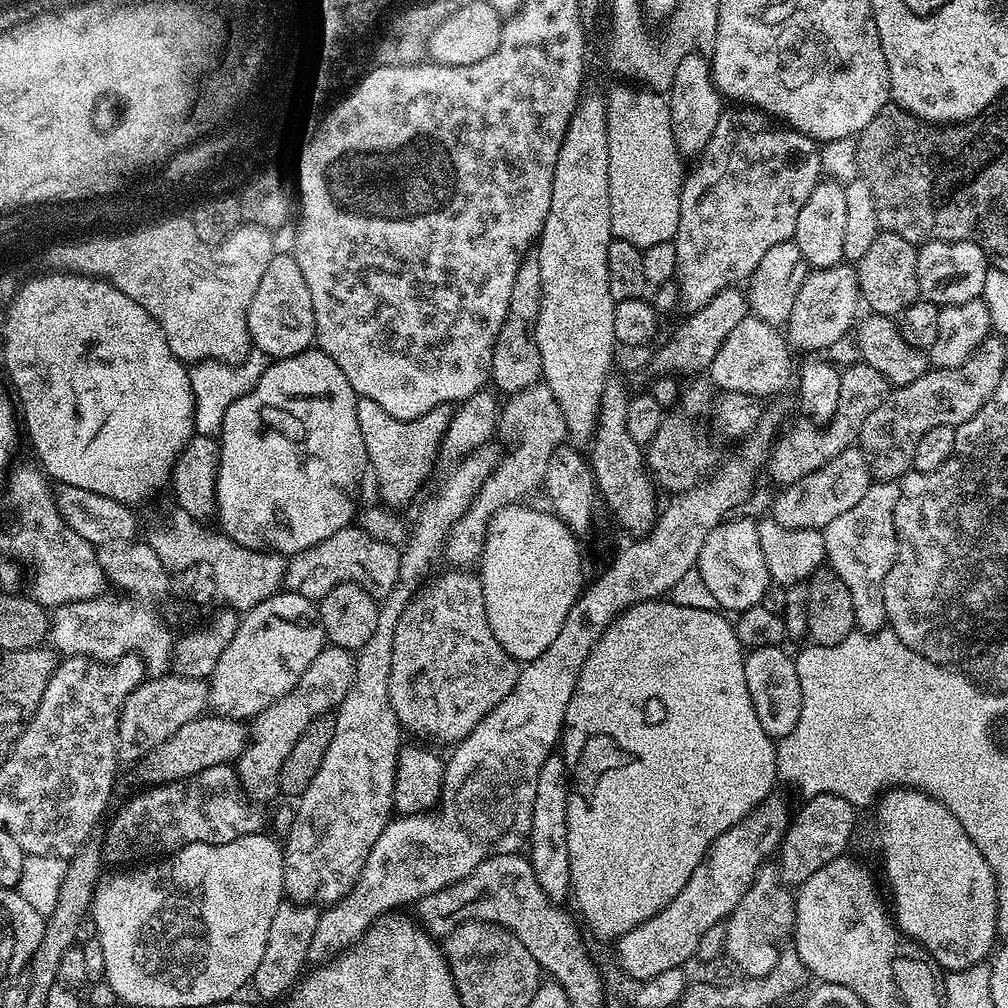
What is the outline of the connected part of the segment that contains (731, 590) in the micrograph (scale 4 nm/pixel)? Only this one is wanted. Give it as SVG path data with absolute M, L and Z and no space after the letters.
M728 518L716 524L706 536L699 550L697 569L719 604L719 609L739 614L750 606L763 603L765 592L771 584L766 560L759 545L757 523L748 518Z

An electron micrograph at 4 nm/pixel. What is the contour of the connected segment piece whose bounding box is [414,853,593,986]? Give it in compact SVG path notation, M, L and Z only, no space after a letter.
M521 853L492 856L475 867L466 878L417 901L414 910L418 912L419 923L438 938L447 936L458 925L470 920L508 929L541 969L561 986L574 980L580 966L593 958L573 918L564 912L565 909L550 902L538 883L532 864Z

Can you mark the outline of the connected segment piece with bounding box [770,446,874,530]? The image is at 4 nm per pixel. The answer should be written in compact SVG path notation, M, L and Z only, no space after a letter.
M853 446L842 450L838 458L826 462L816 472L806 474L798 482L787 485L776 496L772 504L771 519L777 520L787 528L819 528L823 530L838 514L846 514L866 494L868 487L874 482L867 457L859 447Z

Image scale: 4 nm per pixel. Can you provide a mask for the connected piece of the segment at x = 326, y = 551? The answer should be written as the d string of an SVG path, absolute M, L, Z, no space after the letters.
M349 526L338 530L338 534L330 534L318 546L307 548L287 561L288 569L282 575L282 584L287 591L302 594L302 598L319 602L334 586L339 584L357 584L374 597L389 596L400 583L399 547L374 538L364 533L357 526Z

